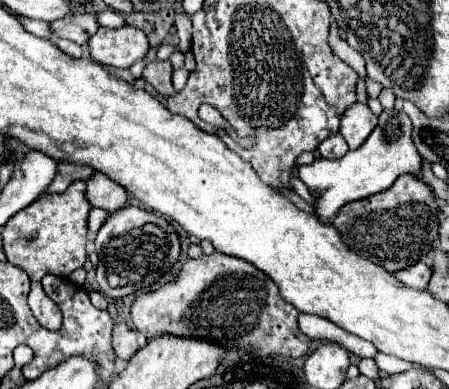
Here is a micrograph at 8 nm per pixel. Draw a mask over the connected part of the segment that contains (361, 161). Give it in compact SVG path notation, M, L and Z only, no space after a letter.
M385 109L387 111L387 125L377 125L367 141L353 151L347 151L341 159L325 159L319 157L309 165L301 165L299 177L315 193L315 217L321 223L327 223L335 213L357 199L365 199L369 195L381 193L389 189L395 179L403 173L417 173L421 167L421 155L417 153L413 139L411 139L411 119L403 111Z

